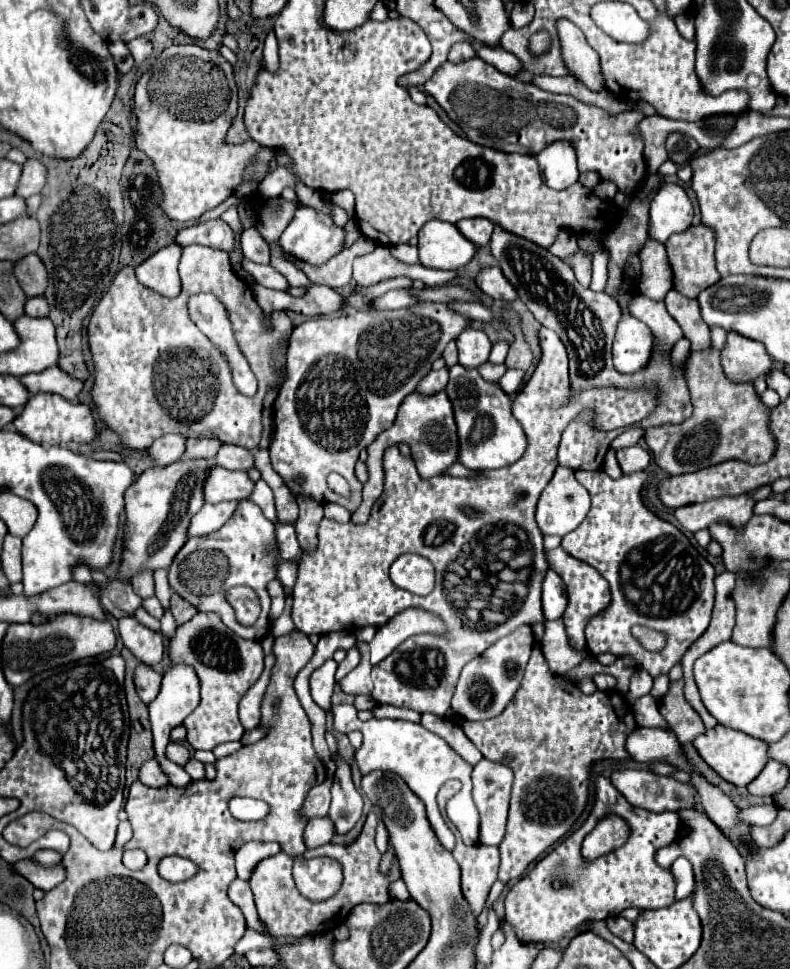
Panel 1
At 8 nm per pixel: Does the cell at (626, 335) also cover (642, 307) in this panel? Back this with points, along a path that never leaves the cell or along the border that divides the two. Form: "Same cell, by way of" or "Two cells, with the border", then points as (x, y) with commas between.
Two cells, with the border (636, 292), (633, 301), (630, 301), (628, 307), (633, 316), (642, 320), (651, 328), (654, 336), (654, 347), (652, 349), (654, 355)

